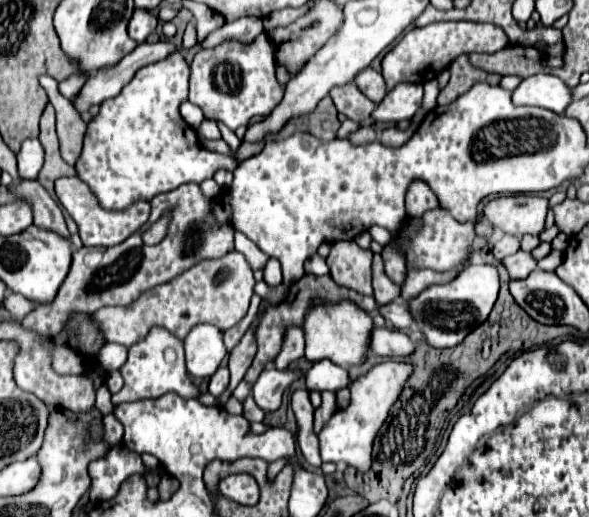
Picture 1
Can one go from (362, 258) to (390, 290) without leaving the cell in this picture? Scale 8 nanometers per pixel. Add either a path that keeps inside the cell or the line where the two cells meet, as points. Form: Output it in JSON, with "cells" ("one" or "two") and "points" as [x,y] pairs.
{"cells":"two","points":[[373,254],[373,261],[371,266],[373,296]]}

